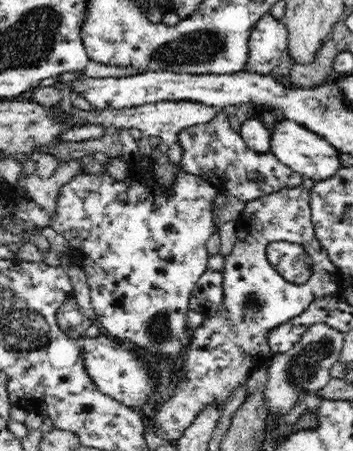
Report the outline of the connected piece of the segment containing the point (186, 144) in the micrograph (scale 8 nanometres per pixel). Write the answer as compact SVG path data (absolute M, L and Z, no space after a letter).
M220 112L210 122L195 124L180 130L177 142L184 150L179 167L198 176L217 190L228 191L242 201L252 201L288 188L302 187L304 178L285 166L272 154L259 154L248 149L241 134L230 123L226 113Z

